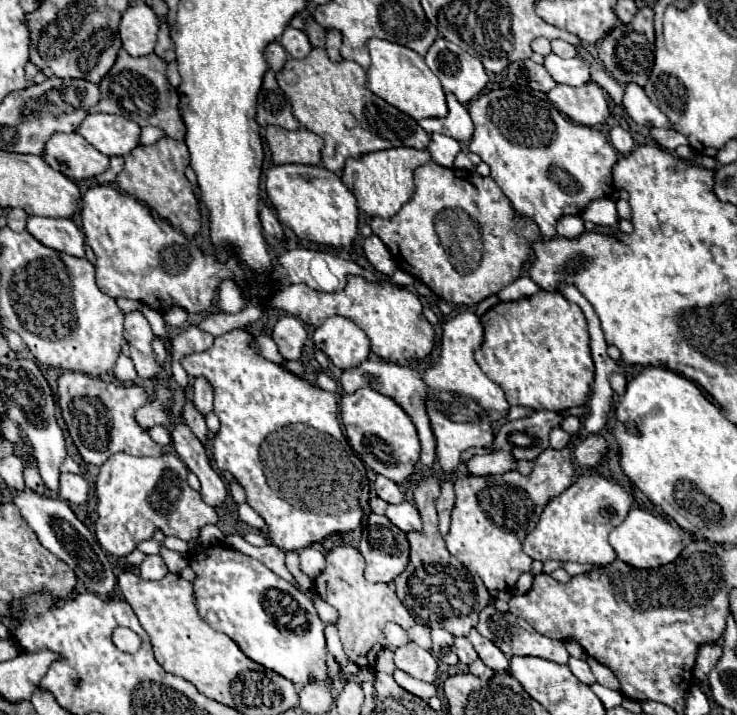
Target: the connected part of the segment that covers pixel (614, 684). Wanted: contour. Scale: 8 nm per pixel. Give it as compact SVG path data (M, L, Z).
M586 657L586 661L588 661L588 665L590 665L590 669L592 669L592 673L594 673L594 677L596 677L596 681L598 681L600 685L620 691L620 689L618 689L618 679L614 677L614 673L612 673L606 665L598 663L598 661L592 659L592 657Z

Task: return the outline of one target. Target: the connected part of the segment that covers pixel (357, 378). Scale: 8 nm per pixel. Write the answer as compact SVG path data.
M368 359L364 361L362 365L350 369L350 371L344 371L342 377L340 377L340 383L342 383L342 389L344 393L354 393L362 387L370 387L370 389L376 389L388 397L392 397L394 401L398 401L398 405L402 405L402 409L412 417L416 429L418 429L418 435L420 435L420 443L422 443L422 465L426 469L432 469L434 465L434 435L430 433L430 421L426 417L426 407L424 407L424 397L426 397L426 385L424 381L420 379L420 373L410 369L410 367L400 367L396 363L388 363L388 361L376 361L376 359Z

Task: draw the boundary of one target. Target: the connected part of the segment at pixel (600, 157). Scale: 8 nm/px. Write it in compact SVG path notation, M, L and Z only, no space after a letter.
M496 89L470 101L468 111L474 121L474 135L468 149L490 165L490 177L494 177L518 213L526 213L526 217L534 217L534 221L538 221L544 237L556 235L556 221L560 217L580 215L590 201L604 199L614 193L612 167L618 161L618 153L610 145L608 137L592 127L568 121L546 97L516 89Z

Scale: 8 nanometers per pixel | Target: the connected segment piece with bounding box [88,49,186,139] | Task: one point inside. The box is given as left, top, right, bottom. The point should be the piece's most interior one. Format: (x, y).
(143, 80)

